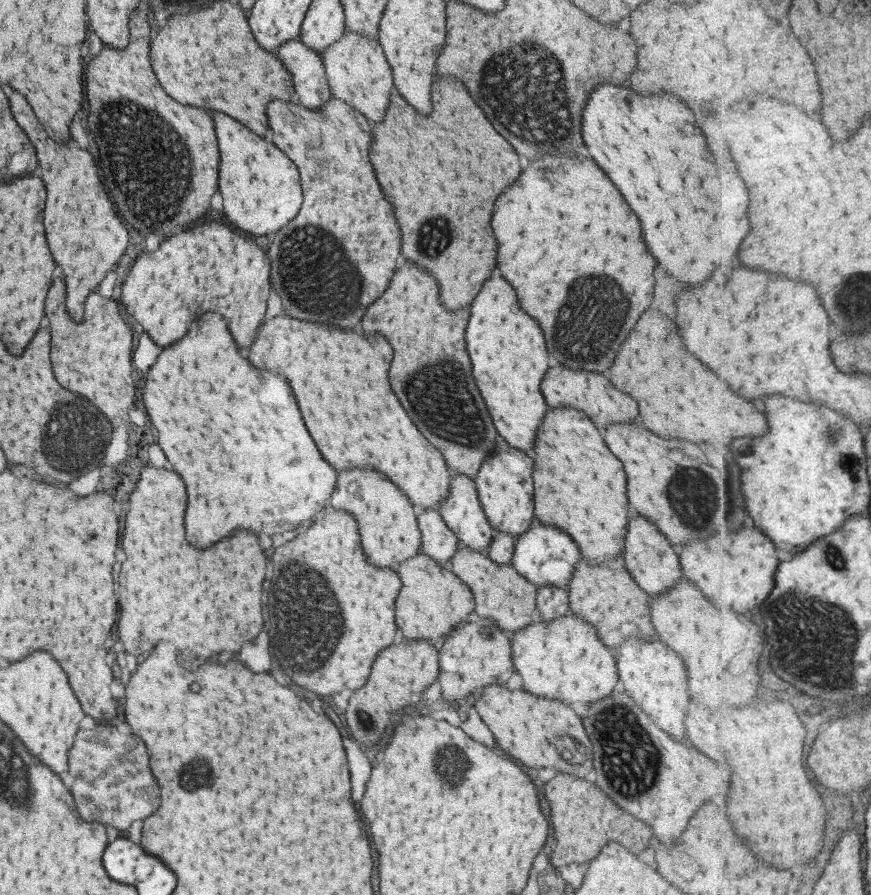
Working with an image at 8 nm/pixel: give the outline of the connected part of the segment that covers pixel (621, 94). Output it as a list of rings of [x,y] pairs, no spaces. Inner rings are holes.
[[[602,84],[590,94],[582,120],[586,148],[638,216],[642,224],[642,238],[646,238],[644,242],[658,260],[658,266],[662,266],[664,272],[682,286],[690,288],[700,286],[714,270],[736,268],[736,258],[742,246],[740,240],[744,242],[752,230],[748,216],[750,190],[740,176],[736,162],[716,160],[704,134],[694,128],[694,114],[678,98],[668,94],[644,98],[628,88],[616,88],[612,84]]]

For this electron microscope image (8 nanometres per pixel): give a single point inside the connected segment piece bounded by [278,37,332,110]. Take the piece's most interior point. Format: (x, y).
(305, 65)

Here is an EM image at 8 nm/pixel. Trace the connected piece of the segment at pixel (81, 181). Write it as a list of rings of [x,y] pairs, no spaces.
[[[10,92],[10,106],[12,116],[34,145],[40,168],[38,172],[42,172],[40,178],[46,184],[46,240],[54,256],[54,262],[60,266],[64,274],[66,308],[76,322],[82,322],[86,298],[100,286],[106,272],[116,266],[116,262],[128,246],[130,236],[126,226],[114,214],[114,204],[108,200],[108,194],[102,188],[92,154],[80,150],[80,146],[74,140],[70,140],[68,144],[59,144],[52,140],[36,120],[30,104],[24,100],[22,94]]]

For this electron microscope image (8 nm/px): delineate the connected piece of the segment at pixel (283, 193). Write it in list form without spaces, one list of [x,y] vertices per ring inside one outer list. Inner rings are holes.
[[[210,112],[216,122],[216,136],[220,144],[220,194],[224,198],[224,214],[228,220],[258,236],[268,236],[286,226],[302,206],[302,190],[298,168],[274,144],[258,138],[234,118]]]

